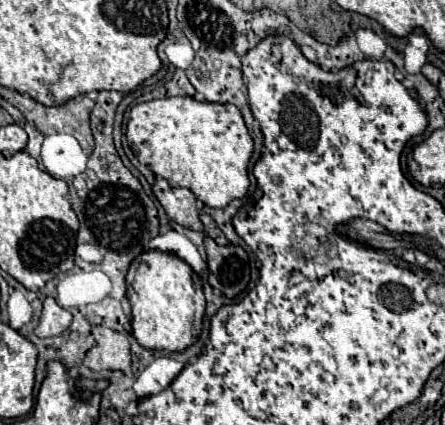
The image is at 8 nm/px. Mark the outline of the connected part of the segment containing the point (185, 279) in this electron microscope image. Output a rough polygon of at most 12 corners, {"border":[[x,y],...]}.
{"border":[[159,249],[127,273],[139,345],[183,351],[203,327],[199,275]]}

